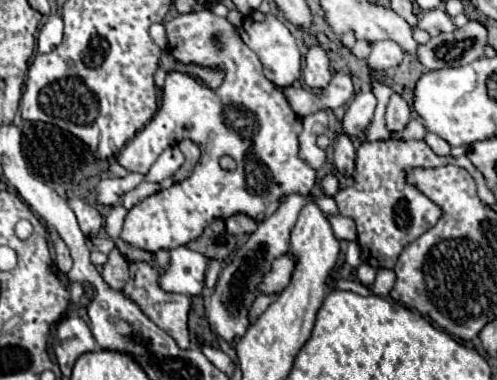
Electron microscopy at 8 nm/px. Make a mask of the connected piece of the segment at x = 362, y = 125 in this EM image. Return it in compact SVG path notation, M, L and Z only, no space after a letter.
M373 91L357 93L353 97L353 101L349 103L349 109L343 117L343 129L353 137L363 133L367 129L367 125L371 123L371 119L373 119L375 105L377 105L377 97L373 95Z

